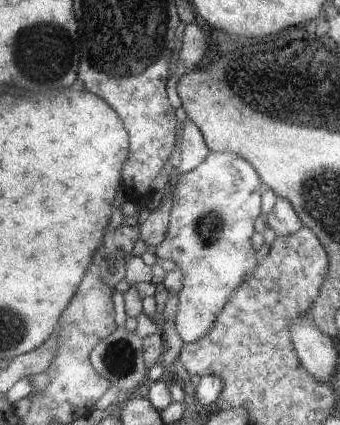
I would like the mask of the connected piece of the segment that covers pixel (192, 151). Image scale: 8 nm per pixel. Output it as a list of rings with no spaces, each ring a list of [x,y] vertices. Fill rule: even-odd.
[[[186,117],[184,136],[180,143],[181,158],[174,162],[174,168],[181,176],[186,172],[194,171],[212,153],[208,147],[200,127]]]

